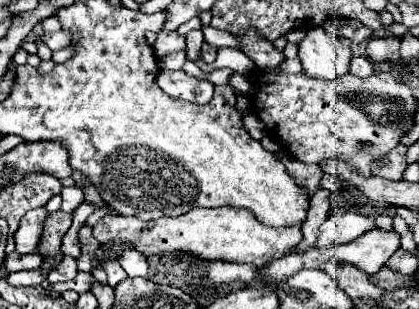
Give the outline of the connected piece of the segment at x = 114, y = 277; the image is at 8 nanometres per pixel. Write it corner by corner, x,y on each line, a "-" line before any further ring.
109,261
109,263
103,263
105,267
105,273
107,273
107,283
111,287
115,287
117,283
121,283
123,279
127,279
127,273
123,271
123,267
117,263
117,261

